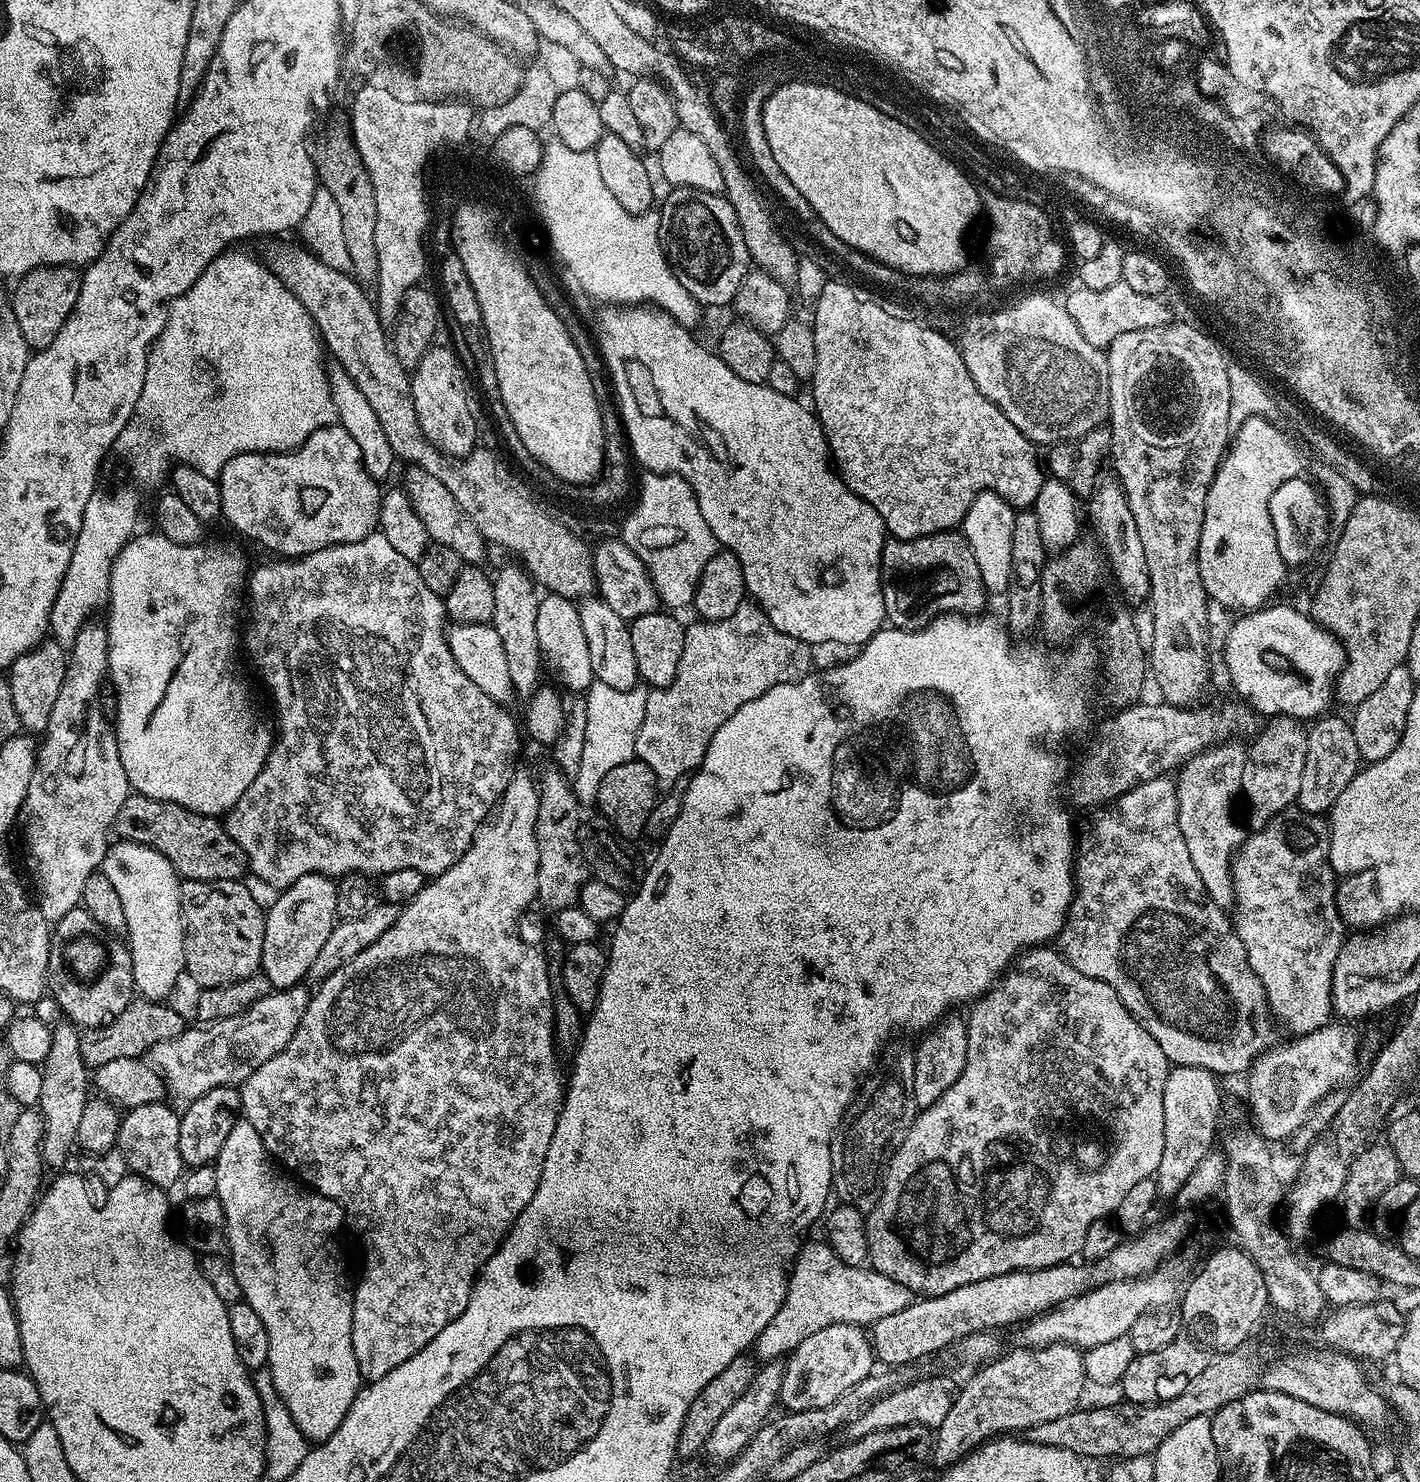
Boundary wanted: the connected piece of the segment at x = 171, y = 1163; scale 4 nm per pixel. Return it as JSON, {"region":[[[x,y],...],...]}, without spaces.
{"region":[[[160,1100],[129,1109],[121,1119],[116,1143],[129,1171],[159,1188],[170,1190],[184,1174],[181,1154],[177,1148],[179,1124],[177,1113],[168,1109]]]}

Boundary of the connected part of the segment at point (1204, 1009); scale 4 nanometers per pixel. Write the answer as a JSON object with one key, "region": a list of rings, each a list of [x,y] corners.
{"region":[[[1162,775],[1150,781],[1142,781],[1128,792],[1117,796],[1114,802],[1101,807],[1096,813],[1098,814],[1093,818],[1092,825],[1085,830],[1084,837],[1079,837],[1074,853],[1074,895],[1072,905],[1068,907],[1068,918],[1064,922],[1062,933],[1062,940],[1068,943],[1066,955],[1069,962],[1074,966],[1074,970],[1095,980],[1106,982],[1106,986],[1110,986],[1110,990],[1118,994],[1126,1010],[1130,1010],[1142,1027],[1158,1042],[1158,1046],[1162,1046],[1162,1054],[1166,1054],[1166,1058],[1173,1065],[1185,1064],[1205,1068],[1207,1072],[1219,1074],[1221,1077],[1232,1076],[1235,1072],[1247,1073],[1256,1057],[1270,1044],[1268,1039],[1272,1036],[1273,1021],[1270,1019],[1268,998],[1260,979],[1253,974],[1247,963],[1242,962],[1237,953],[1236,957],[1224,945],[1224,940],[1220,937],[1220,924],[1212,917],[1211,912],[1214,905],[1208,898],[1208,891],[1202,886],[1198,870],[1194,870],[1194,861],[1190,858],[1190,850],[1186,847],[1186,838],[1182,838],[1182,826],[1178,826],[1175,779]]]}

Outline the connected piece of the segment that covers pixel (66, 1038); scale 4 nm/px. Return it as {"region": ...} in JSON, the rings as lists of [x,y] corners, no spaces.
{"region":[[[61,1022],[51,1029],[52,1041],[46,1063],[42,1068],[42,1098],[38,1111],[44,1117],[44,1137],[40,1157],[49,1169],[63,1169],[68,1155],[74,1151],[76,1131],[90,1099],[90,1069],[82,1058],[82,1036],[71,1023]]]}

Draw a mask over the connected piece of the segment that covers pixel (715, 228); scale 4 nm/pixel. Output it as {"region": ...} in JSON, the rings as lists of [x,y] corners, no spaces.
{"region":[[[673,187],[672,193],[664,200],[664,205],[658,208],[658,215],[660,218],[660,242],[664,250],[665,256],[668,258],[668,266],[672,273],[678,278],[678,282],[682,282],[682,286],[686,286],[686,290],[694,299],[696,303],[701,306],[707,304],[724,304],[731,301],[738,294],[738,290],[742,286],[744,276],[750,271],[750,261],[748,258],[748,251],[746,250],[746,242],[742,238],[742,230],[738,226],[738,218],[734,214],[734,206],[730,206],[730,202],[725,200],[723,195],[715,192],[703,192],[697,188],[678,188]]]}

